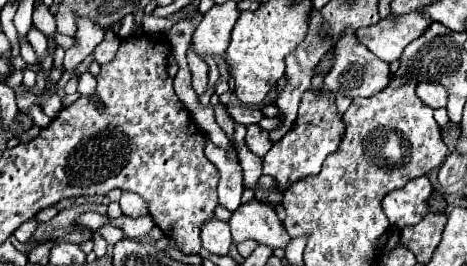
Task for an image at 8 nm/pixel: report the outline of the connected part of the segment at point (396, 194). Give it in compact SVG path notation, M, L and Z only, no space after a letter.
M417 177L409 181L405 187L395 189L393 193L387 193L381 201L383 213L389 219L391 229L403 229L407 225L419 223L427 213L427 197L433 191L427 177Z

